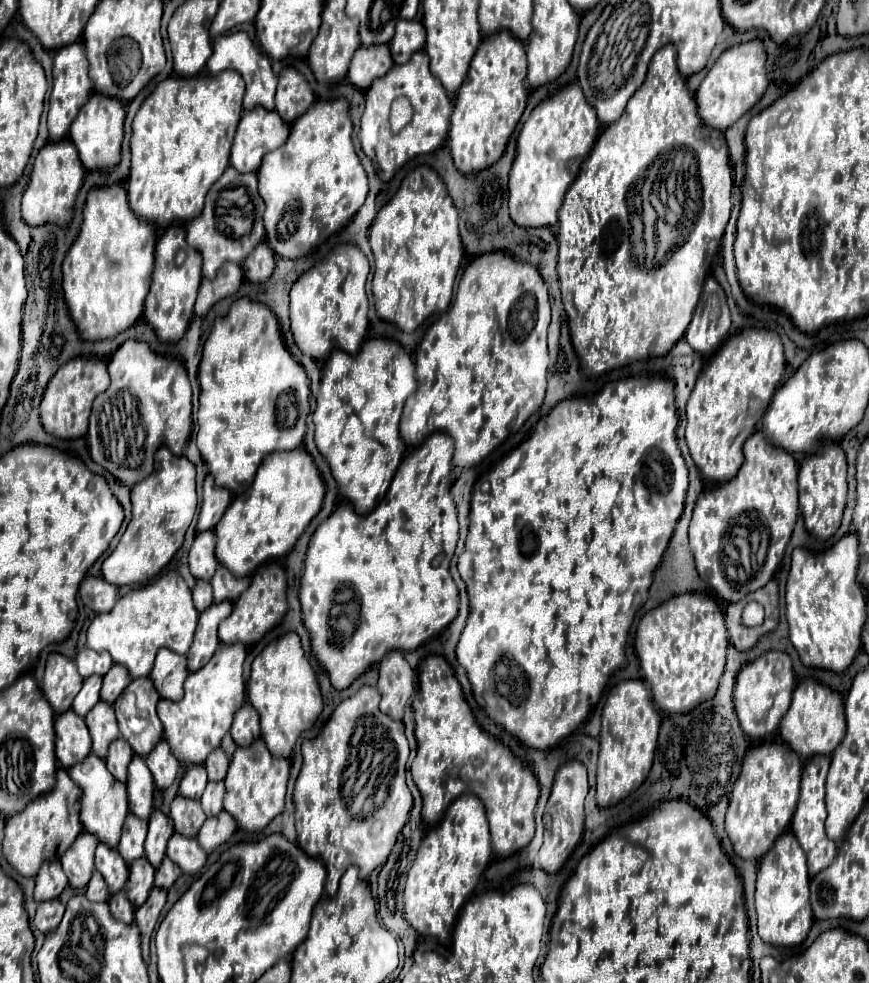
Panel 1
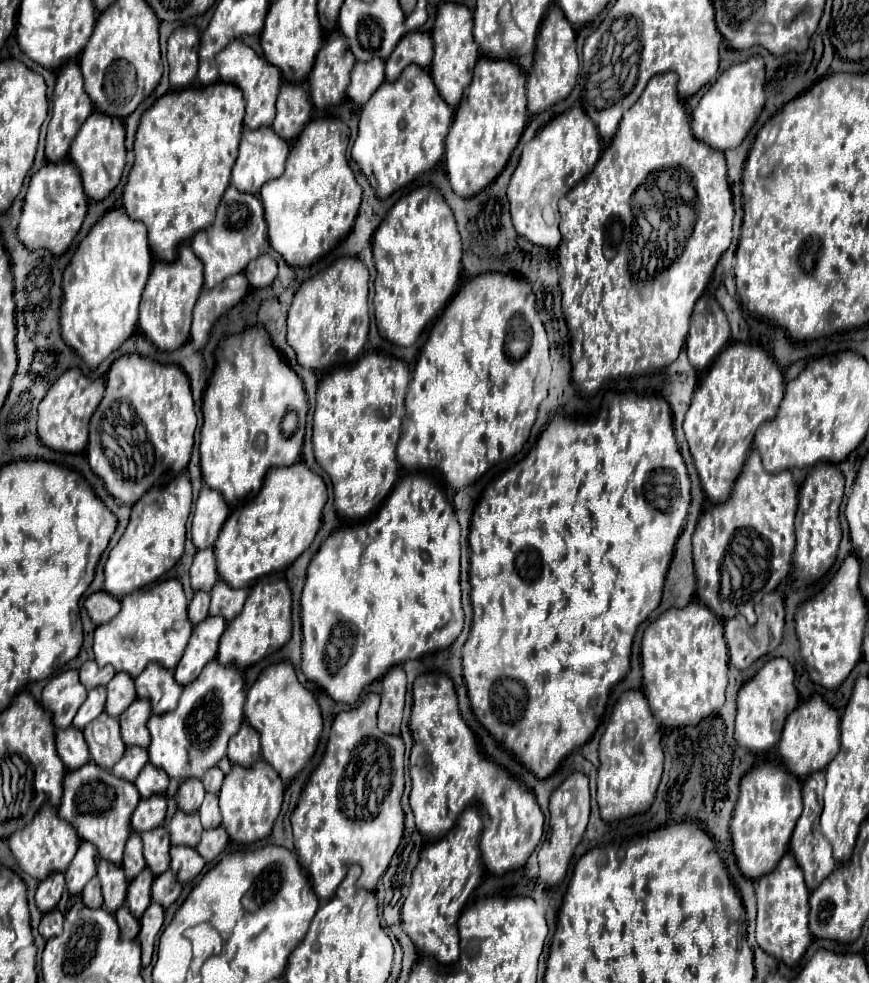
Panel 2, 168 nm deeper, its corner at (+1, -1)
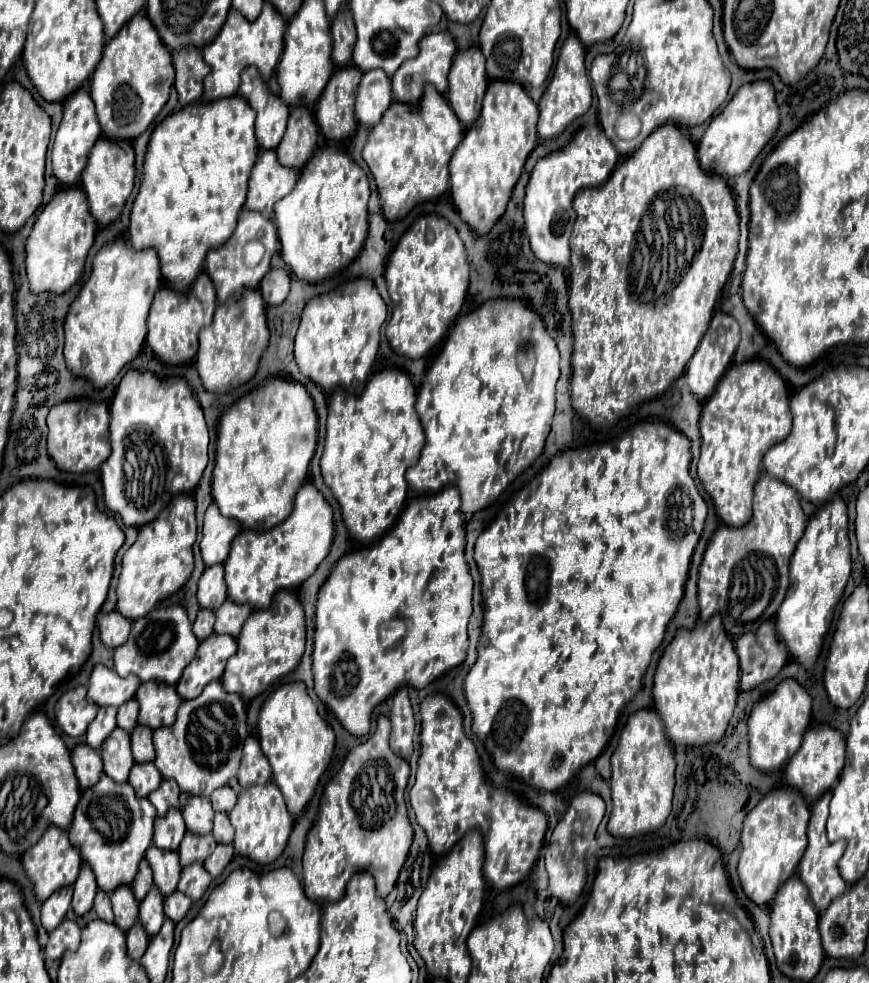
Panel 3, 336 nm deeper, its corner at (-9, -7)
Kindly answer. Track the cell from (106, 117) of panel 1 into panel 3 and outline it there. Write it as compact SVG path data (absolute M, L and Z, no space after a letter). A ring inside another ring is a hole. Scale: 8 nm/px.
M100 138L90 152L90 158L88 158L86 170L82 172L80 184L90 202L90 214L94 214L94 220L102 228L110 226L120 216L120 212L134 188L134 150L132 150L130 142L114 144L106 138Z

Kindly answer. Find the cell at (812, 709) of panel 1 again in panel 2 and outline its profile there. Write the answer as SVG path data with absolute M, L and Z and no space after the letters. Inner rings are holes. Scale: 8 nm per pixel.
M812 694L808 700L800 702L796 712L788 716L784 724L784 732L780 736L778 752L784 762L784 766L796 774L798 778L804 778L812 772L824 770L832 756L836 756L840 748L840 716L838 710L832 708L820 694Z

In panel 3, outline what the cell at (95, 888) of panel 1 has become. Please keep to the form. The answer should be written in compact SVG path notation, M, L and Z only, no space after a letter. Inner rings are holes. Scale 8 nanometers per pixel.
M98 892L96 894L96 900L94 900L94 910L98 914L100 920L104 922L112 922L114 920L114 914L112 914L112 904L110 904L110 896L106 892Z

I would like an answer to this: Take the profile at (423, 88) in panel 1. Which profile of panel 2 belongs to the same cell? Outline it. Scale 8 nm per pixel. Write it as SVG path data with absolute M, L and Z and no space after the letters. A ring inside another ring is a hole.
M416 64L404 68L396 82L384 82L376 90L376 96L372 96L372 100L368 100L368 104L364 104L360 112L360 132L352 146L352 158L358 162L360 170L370 180L378 198L390 196L392 192L406 186L418 174L434 168L442 160L444 136L448 134L452 124L452 112L454 110L448 104L444 104L442 96L436 92L436 84L430 72Z

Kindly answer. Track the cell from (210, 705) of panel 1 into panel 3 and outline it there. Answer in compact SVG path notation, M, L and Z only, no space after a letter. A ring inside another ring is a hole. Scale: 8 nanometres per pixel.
M214 680L198 698L180 704L172 726L154 732L154 764L162 778L176 780L182 792L208 798L218 786L226 786L236 776L246 736L246 704L238 694L224 692L222 682Z

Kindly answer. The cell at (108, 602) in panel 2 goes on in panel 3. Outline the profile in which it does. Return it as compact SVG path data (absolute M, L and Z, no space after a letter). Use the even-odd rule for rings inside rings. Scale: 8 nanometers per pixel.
M114 610L114 612L102 614L98 618L98 628L100 628L100 640L104 642L104 646L114 650L114 648L122 646L126 642L126 638L130 636L132 622Z

